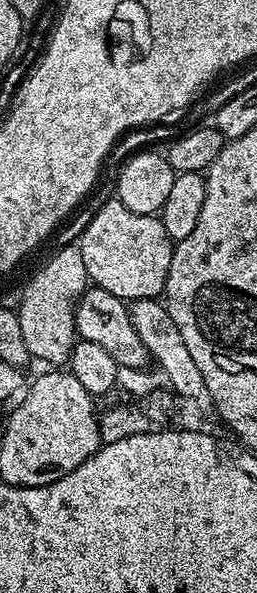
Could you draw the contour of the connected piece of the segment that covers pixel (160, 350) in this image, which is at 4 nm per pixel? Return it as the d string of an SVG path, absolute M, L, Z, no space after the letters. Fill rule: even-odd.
M148 297L142 301L132 302L128 310L131 323L139 339L143 339L143 347L147 347L152 364L160 369L163 375L167 375L169 389L201 409L212 410L213 400L207 391L207 383L203 383L203 374L199 371L199 367L195 367L195 359L191 359L191 354L187 352L187 343L179 327L175 327L175 319L171 319L165 304L156 297Z

